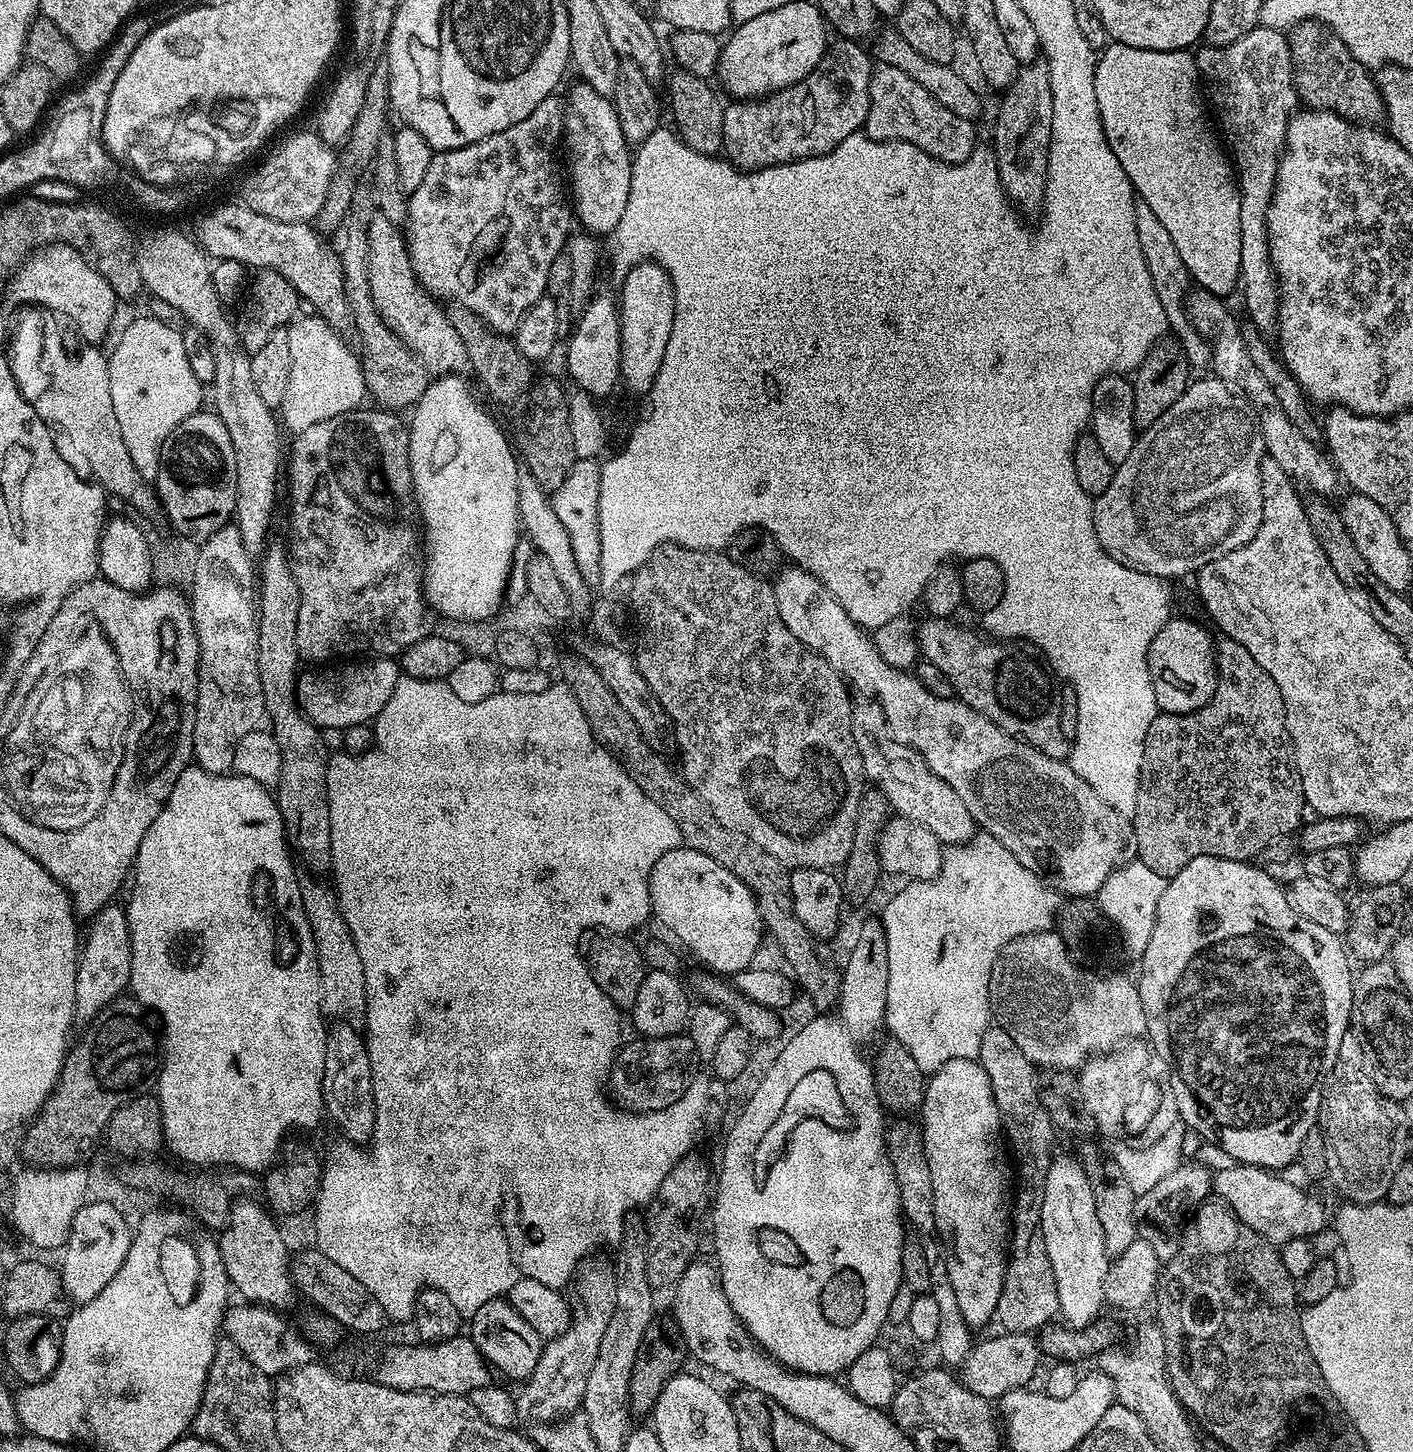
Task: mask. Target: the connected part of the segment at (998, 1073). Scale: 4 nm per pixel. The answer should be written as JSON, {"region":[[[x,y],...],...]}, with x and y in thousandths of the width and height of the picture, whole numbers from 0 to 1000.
{"region":[[[701,707],[695,712],[695,720],[692,728],[694,733],[698,737],[698,742],[701,742],[701,751],[703,751],[703,759],[706,762],[706,767],[709,775],[710,782],[712,783],[715,796],[719,798],[720,811],[720,820],[718,824],[718,834],[715,837],[715,862],[713,870],[711,871],[711,885],[709,891],[706,893],[704,908],[708,909],[711,917],[732,918],[740,913],[744,913],[748,908],[750,900],[749,899],[749,886],[746,883],[746,875],[743,872],[743,866],[739,863],[739,853],[736,846],[736,826],[739,824],[739,815],[742,804],[745,802],[746,793],[745,787],[749,783],[748,778],[745,775],[743,767],[740,767],[740,762],[737,762],[736,756],[736,745],[734,736],[723,726],[720,718],[712,712],[706,707]]]}

